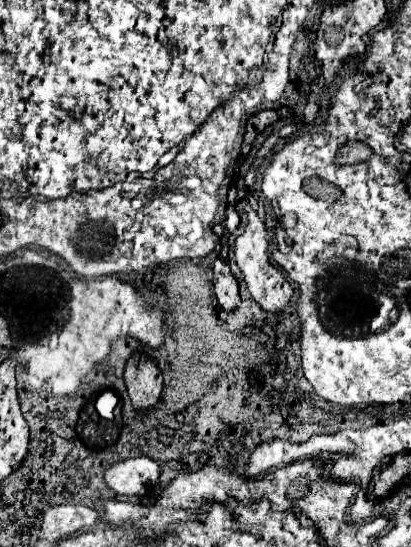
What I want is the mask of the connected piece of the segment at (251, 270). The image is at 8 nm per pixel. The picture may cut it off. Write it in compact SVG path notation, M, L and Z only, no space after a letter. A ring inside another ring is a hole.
M246 207L246 215L248 215L248 223L242 235L236 237L234 243L234 253L236 253L236 263L244 275L246 287L250 291L250 295L256 299L256 303L270 313L278 313L282 311L290 297L294 295L294 289L290 287L290 283L284 279L284 275L270 263L268 257L268 231L264 227L264 209L262 209L262 217L258 215L258 211L252 211L250 207Z

